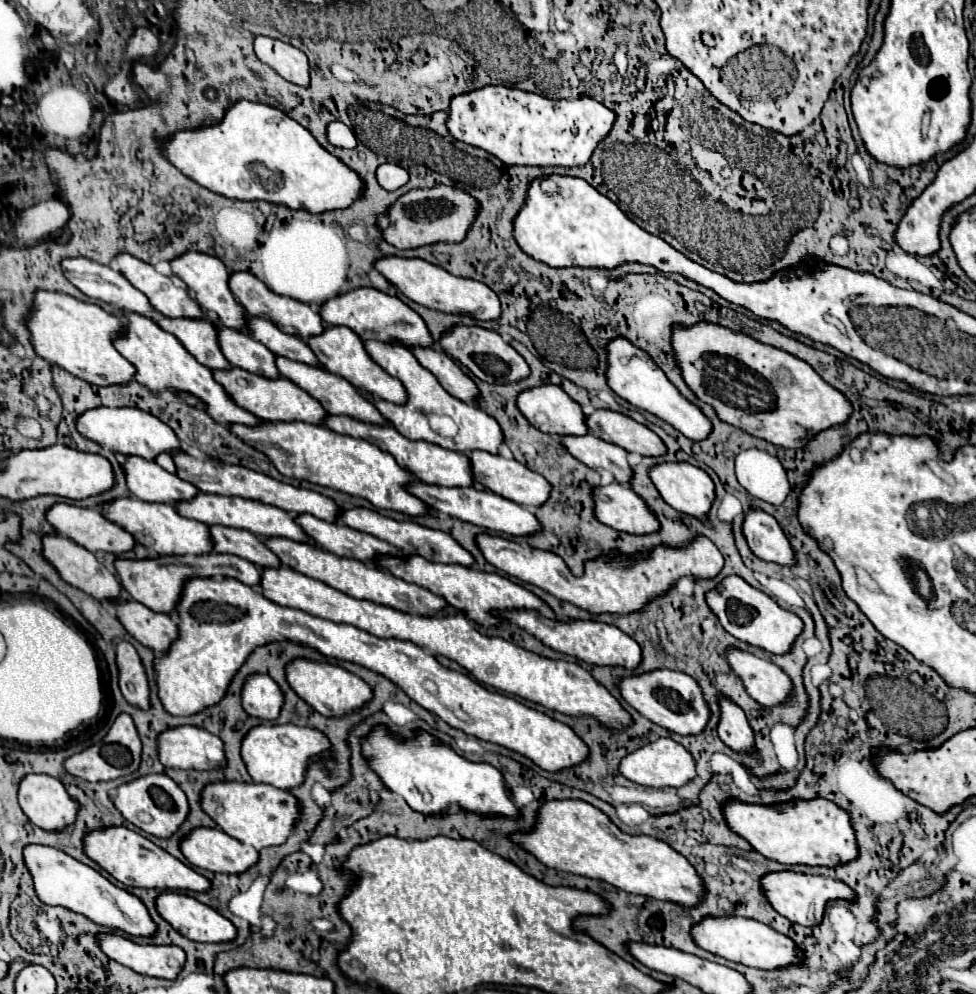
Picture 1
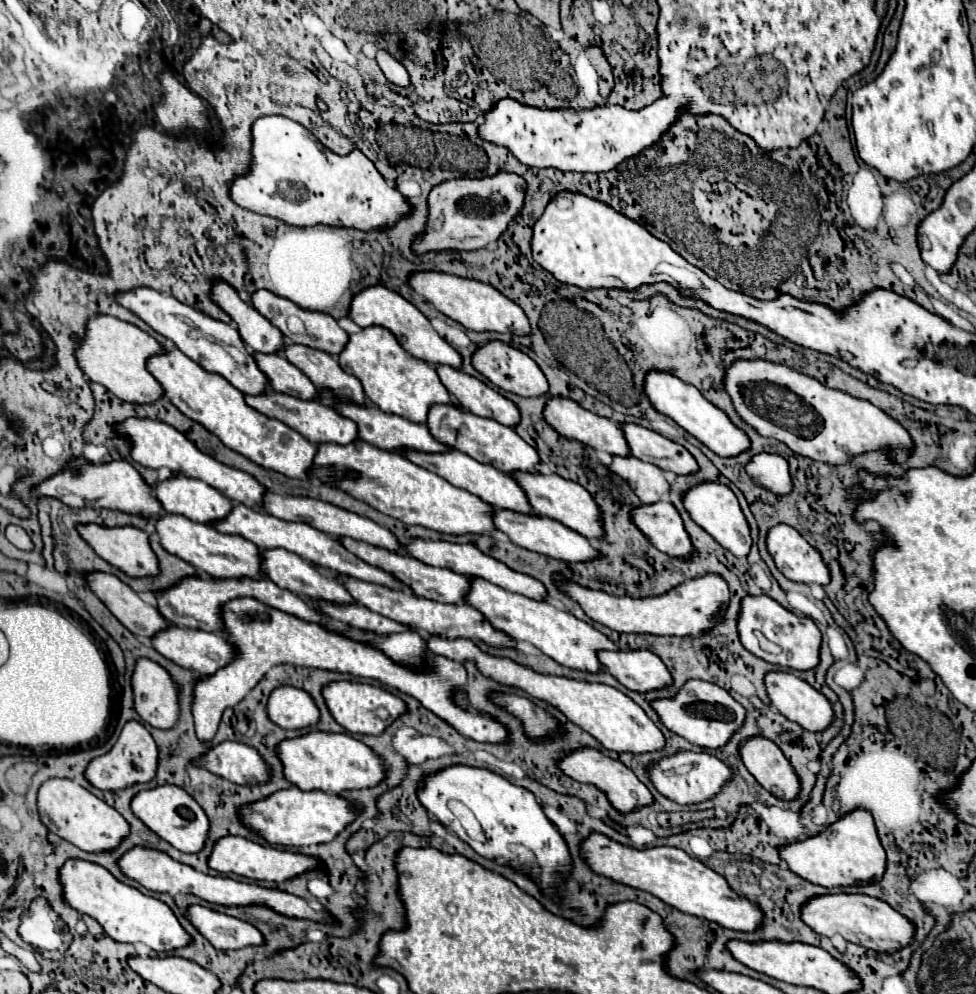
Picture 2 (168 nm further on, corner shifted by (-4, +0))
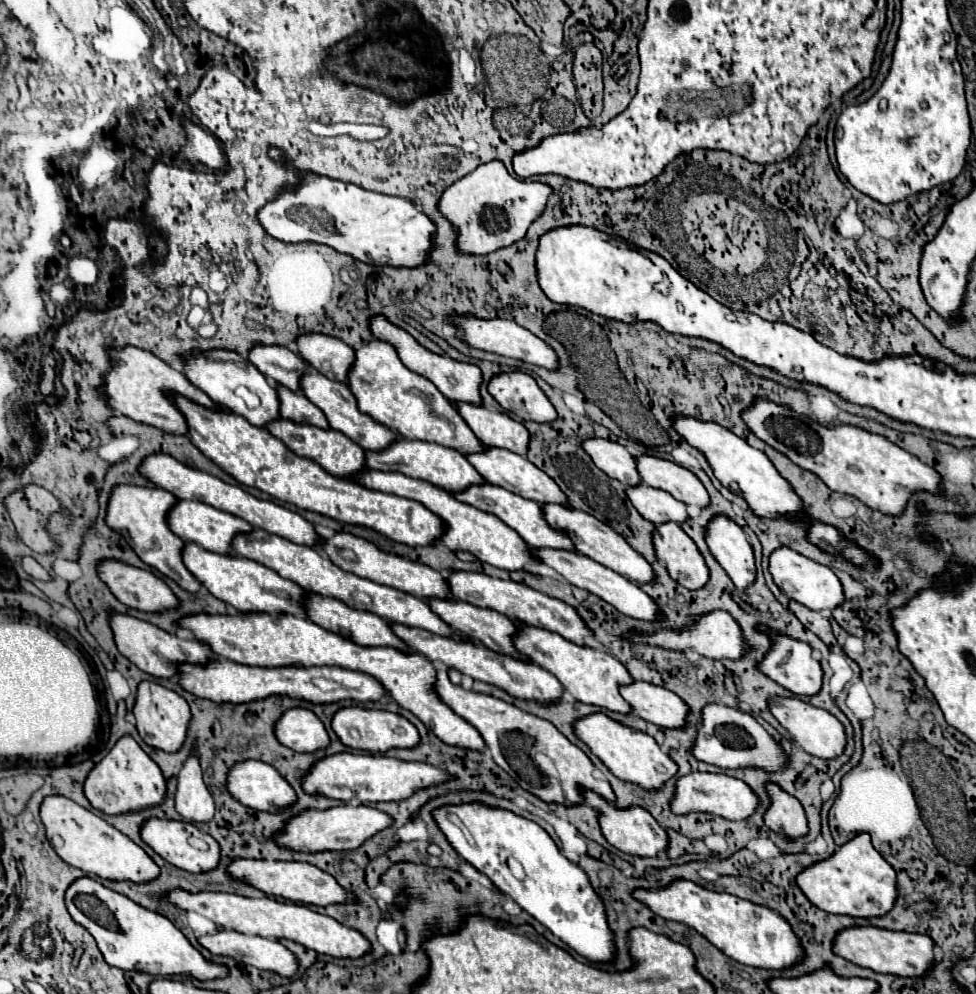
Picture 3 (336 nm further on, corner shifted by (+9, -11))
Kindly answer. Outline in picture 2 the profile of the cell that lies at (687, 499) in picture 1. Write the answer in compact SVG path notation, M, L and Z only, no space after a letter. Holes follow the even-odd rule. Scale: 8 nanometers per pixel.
M714 482L700 484L700 486L686 492L684 506L686 506L688 514L692 516L692 520L698 526L702 526L720 546L724 546L726 550L730 550L738 558L746 558L750 554L750 546L752 546L750 526L742 514L738 498L734 496L734 492L728 486L714 484Z

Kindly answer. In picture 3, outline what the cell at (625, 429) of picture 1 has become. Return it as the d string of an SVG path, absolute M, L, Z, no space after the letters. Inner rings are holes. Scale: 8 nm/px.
M637 455L635 463L639 477L645 485L663 489L687 505L707 505L709 495L703 483L689 469L653 455Z

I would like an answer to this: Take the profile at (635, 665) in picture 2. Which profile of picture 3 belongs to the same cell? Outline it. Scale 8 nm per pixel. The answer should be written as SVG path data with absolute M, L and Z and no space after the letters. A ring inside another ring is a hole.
M633 681L619 687L621 697L629 703L635 715L661 727L681 727L687 715L687 705L669 689L647 683Z

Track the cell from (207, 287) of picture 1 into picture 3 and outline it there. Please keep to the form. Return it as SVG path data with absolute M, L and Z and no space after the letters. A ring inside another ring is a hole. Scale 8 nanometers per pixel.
M253 345L247 359L267 377L291 391L299 391L299 377L309 365L291 349L283 345Z

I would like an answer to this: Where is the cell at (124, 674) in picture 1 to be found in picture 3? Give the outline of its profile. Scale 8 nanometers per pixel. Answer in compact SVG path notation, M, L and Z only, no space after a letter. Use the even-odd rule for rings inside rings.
M141 681L137 687L137 695L135 695L135 707L133 707L133 715L137 719L137 731L141 735L141 739L151 745L151 747L159 747L163 751L177 751L181 747L181 743L185 741L185 733L187 733L187 723L189 723L189 705L187 701L177 695L171 689L165 689L163 685L155 683L155 681Z

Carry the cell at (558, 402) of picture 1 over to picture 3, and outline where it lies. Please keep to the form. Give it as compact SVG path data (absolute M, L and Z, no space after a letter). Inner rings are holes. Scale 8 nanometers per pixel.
M591 437L583 441L583 449L593 459L593 463L611 479L621 481L626 487L634 487L639 483L635 459L623 445L609 439Z

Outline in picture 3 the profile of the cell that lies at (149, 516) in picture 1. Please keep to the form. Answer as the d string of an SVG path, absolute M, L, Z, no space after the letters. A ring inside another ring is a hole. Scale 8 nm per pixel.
M191 541L183 545L181 557L185 567L201 581L203 587L207 587L217 599L229 603L237 611L269 611L269 613L291 613L305 617L305 611L299 605L299 599L305 591L293 581L279 577L273 569L253 559L245 559L241 555L213 553Z

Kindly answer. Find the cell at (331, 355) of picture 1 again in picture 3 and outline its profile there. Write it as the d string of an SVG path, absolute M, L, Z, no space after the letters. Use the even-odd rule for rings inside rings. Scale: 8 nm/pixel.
M371 339L367 345L355 349L355 361L347 373L347 387L357 399L357 407L361 413L395 431L399 437L433 441L457 449L463 455L483 449L479 439L459 417L449 399L445 399L429 379L409 371L399 361L393 345L385 341Z

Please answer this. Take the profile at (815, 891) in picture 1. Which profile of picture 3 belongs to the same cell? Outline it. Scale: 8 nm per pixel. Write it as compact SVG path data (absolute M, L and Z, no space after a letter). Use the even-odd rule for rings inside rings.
M847 927L835 933L833 953L839 957L859 965L873 969L875 973L893 973L899 977L915 977L923 975L933 965L933 941L927 935L905 933L905 931L889 931L881 927Z

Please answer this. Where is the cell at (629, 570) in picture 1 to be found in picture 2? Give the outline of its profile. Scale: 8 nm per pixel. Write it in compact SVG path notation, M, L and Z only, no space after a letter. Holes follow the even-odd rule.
M706 574L702 578L688 580L672 588L670 592L656 596L656 598L628 598L628 596L610 596L600 590L580 588L574 582L566 582L562 576L554 576L554 582L560 590L568 592L582 610L596 622L618 630L618 632L632 632L632 634L654 634L654 636L678 636L678 638L700 638L708 634L720 618L724 618L724 606L730 602L728 584L716 576Z

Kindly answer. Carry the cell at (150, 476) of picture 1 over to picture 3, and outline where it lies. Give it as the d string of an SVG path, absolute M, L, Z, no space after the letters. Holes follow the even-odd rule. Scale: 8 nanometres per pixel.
M179 499L167 513L167 525L183 541L193 541L193 543L201 545L203 549L215 551L215 553L231 553L231 541L233 541L235 533L247 533L253 529L247 521L243 521L231 513L219 511L211 505L203 505L201 501L195 501L195 499L189 499L189 501Z

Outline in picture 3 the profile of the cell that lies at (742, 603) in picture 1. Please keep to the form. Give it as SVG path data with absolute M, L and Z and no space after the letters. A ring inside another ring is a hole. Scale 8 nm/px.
M759 623L755 627L759 633L767 635L771 639L771 647L769 647L769 653L757 663L757 669L761 673L765 673L767 677L771 677L775 683L779 683L781 687L789 689L791 693L795 695L815 695L819 689L821 689L821 677L823 677L823 671L821 671L821 665L817 659L813 659L813 653L811 653L811 647L803 641L797 641L785 633L779 633L779 631L773 631L771 627Z

